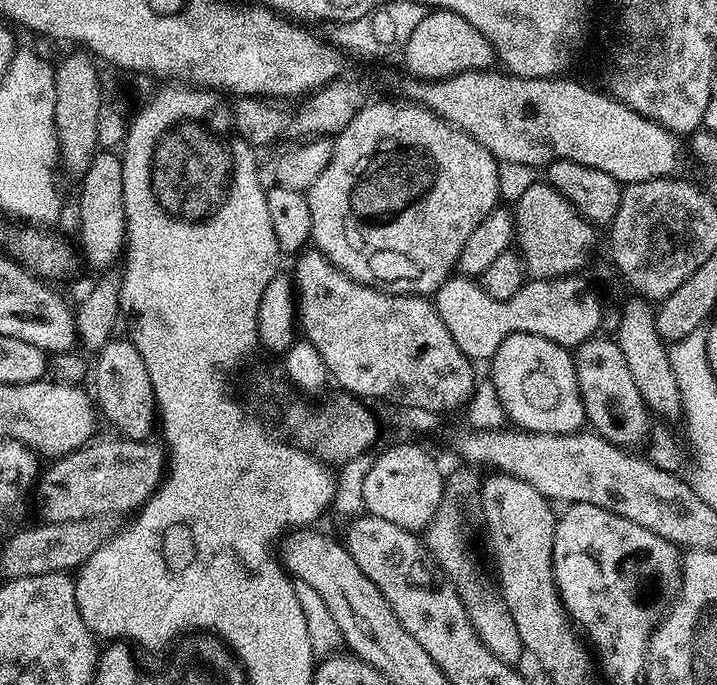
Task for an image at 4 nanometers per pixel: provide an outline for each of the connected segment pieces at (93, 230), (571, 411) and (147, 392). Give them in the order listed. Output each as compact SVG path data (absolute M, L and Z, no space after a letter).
M97 151L80 184L80 248L92 268L108 270L121 259L126 248L126 218L122 192L122 159L112 152Z
M515 332L506 338L506 342L502 342L502 346L498 346L492 355L490 367L490 382L494 390L498 390L504 415L517 429L546 434L570 434L585 427L576 361L569 349L538 334Z
M113 338L102 346L95 357L96 373L90 376L90 383L96 387L94 403L99 415L104 416L117 428L119 435L126 440L148 440L151 432L158 428L158 405L154 396L154 386L150 386L150 374L142 354L132 345L131 339Z

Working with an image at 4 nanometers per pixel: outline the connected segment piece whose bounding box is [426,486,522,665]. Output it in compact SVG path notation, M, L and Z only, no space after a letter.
M445 487L444 501L438 506L434 518L426 529L426 547L437 564L443 568L449 580L456 585L457 594L463 598L468 616L472 619L474 630L480 641L496 655L499 660L515 665L516 659L522 656L522 645L518 638L518 630L514 626L514 618L510 618L508 607L495 591L492 592L472 573L472 556L468 553L468 536L464 533L464 512L460 503L468 496L464 488Z

